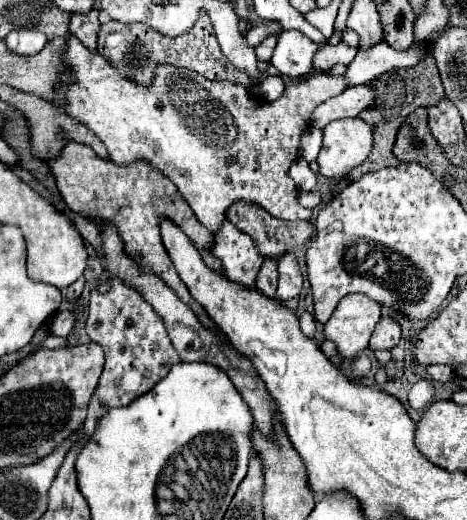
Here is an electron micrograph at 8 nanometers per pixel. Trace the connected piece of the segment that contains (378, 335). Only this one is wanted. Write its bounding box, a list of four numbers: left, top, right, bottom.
[370,318,400,350]

